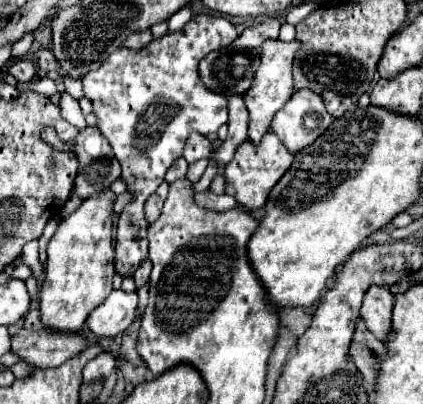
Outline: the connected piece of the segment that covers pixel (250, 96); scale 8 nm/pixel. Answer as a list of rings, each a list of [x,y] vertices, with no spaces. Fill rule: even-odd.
[[[269,40],[261,48],[261,66],[259,66],[259,70],[253,78],[253,84],[251,84],[249,92],[245,94],[245,104],[247,104],[247,110],[249,110],[249,140],[255,142],[255,144],[269,130],[275,112],[293,94],[293,56],[297,54],[297,48],[301,48],[299,40],[291,40],[291,42]]]

